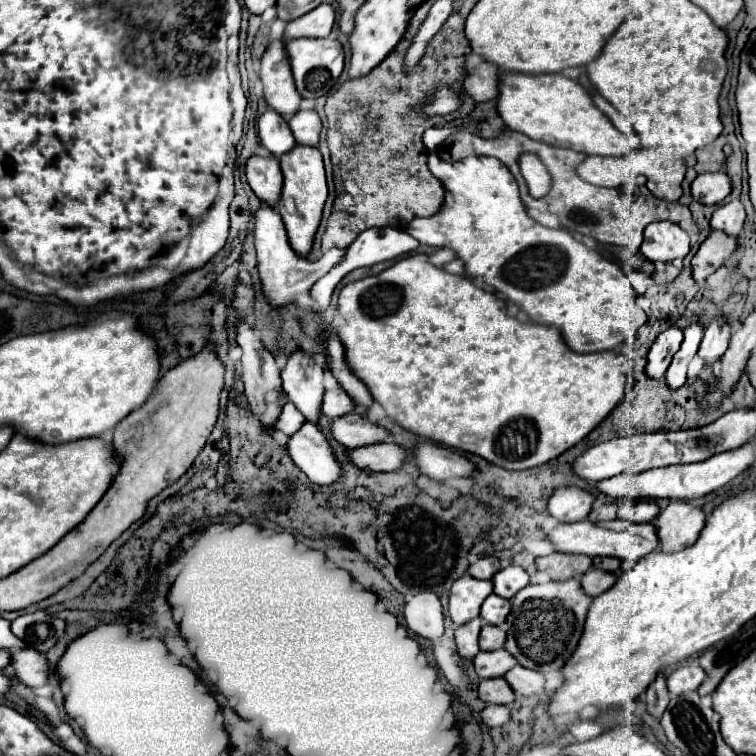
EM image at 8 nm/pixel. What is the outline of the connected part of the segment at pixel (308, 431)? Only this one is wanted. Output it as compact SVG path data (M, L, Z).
M305 422L293 436L289 436L285 450L311 482L331 484L339 478L339 462L315 424Z

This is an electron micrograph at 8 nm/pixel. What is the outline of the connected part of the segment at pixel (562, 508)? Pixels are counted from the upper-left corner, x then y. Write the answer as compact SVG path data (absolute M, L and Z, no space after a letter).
M559 488L549 498L549 514L557 522L579 522L591 512L593 494L581 488Z

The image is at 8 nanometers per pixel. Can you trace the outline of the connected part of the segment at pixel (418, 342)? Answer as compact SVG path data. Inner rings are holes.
M423 254L407 256L377 276L369 276L365 280L357 280L353 284L343 286L343 290L339 294L339 310L345 314L345 322L337 328L337 334L345 346L347 362L353 368L353 372L367 384L373 398L385 408L385 412L391 418L395 418L403 428L407 428L419 436L425 436L443 446L473 452L505 470L527 470L527 468L541 466L541 464L561 456L565 450L569 450L577 442L581 442L621 402L627 372L631 370L631 362L623 354L617 354L617 352L577 354L565 346L561 332L557 328L519 322L517 318L507 316L505 304L501 300L497 300L495 294L475 288L469 278L443 272L441 268L433 266L429 262L429 258Z

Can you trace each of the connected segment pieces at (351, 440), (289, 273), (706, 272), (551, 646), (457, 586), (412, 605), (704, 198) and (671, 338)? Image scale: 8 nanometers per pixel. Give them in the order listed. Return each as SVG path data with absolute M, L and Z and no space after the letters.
M349 412L339 418L333 418L331 434L345 448L375 444L375 442L381 442L385 436L389 436L383 428L371 424L367 416L357 414L357 412Z
M263 204L255 214L255 250L257 250L257 268L261 278L261 290L267 302L273 308L285 308L295 302L295 296L309 294L313 282L317 282L323 274L327 274L335 264L339 264L345 258L345 250L327 250L325 258L317 262L307 262L307 258L301 258L293 252L293 248L287 242L287 230L283 226L283 220L279 212L267 204Z
M711 230L711 234L703 240L697 254L693 256L693 276L697 280L711 276L725 260L729 260L739 248L739 236L729 236L723 230Z
M571 578L565 582L547 582L547 584L529 584L519 590L511 598L511 614L505 620L507 628L507 644L505 648L515 656L515 660L531 670L539 672L555 672L563 666L563 662L573 654L581 632L585 614L591 604L591 596L587 596L579 584L579 580Z
M469 574L461 576L451 586L449 596L449 616L455 626L463 626L479 616L479 608L483 600L493 592L491 580L477 580Z
M421 592L405 604L407 626L423 638L435 638L443 634L443 608L435 592Z
M725 170L699 174L691 184L691 194L703 204L719 204L731 194L731 178Z
M671 326L665 332L661 332L649 350L645 374L653 380L661 380L673 360L673 354L679 350L681 342L683 342L683 332L679 328Z

